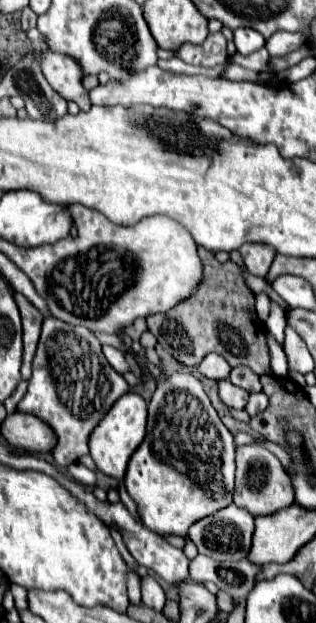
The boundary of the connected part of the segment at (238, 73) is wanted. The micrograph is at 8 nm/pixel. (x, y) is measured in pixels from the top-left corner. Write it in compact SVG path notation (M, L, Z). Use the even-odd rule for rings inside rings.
M232 64L225 70L223 78L231 81L250 81L255 82L258 78L259 73L253 72L252 70L245 69L239 65Z

